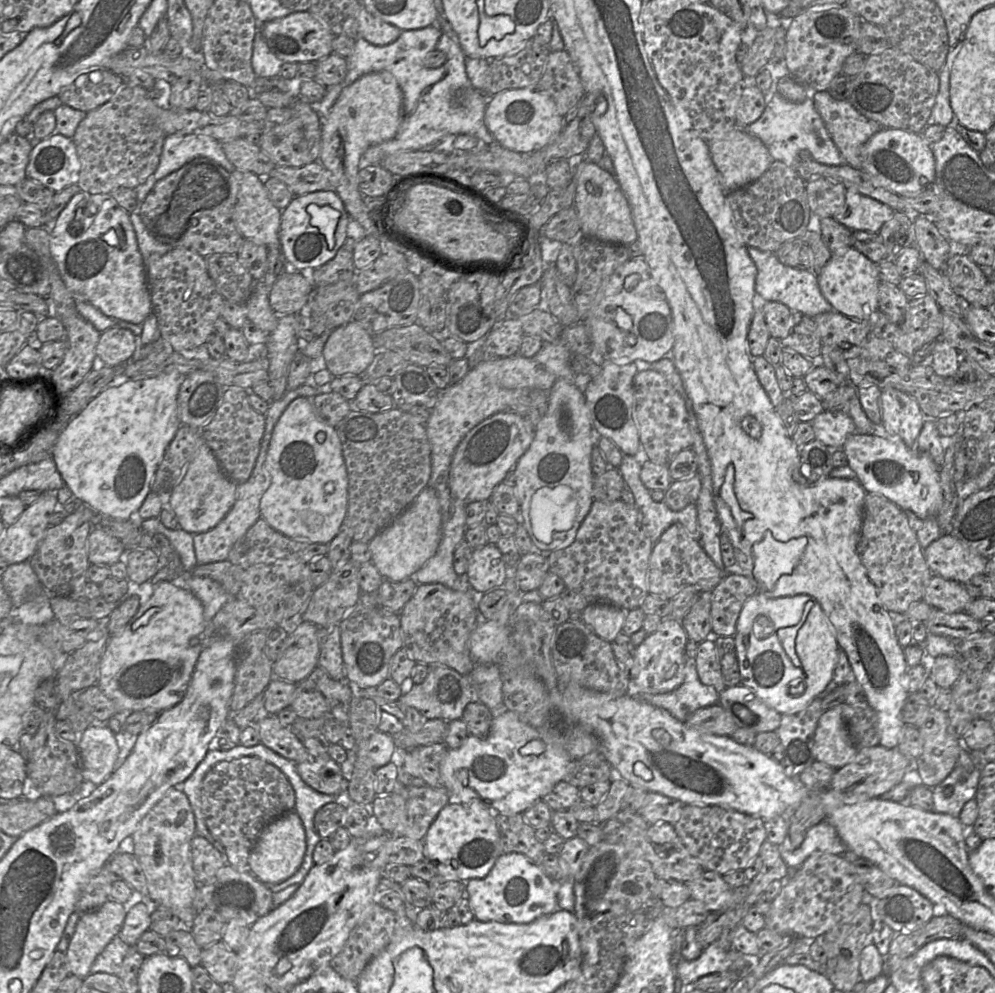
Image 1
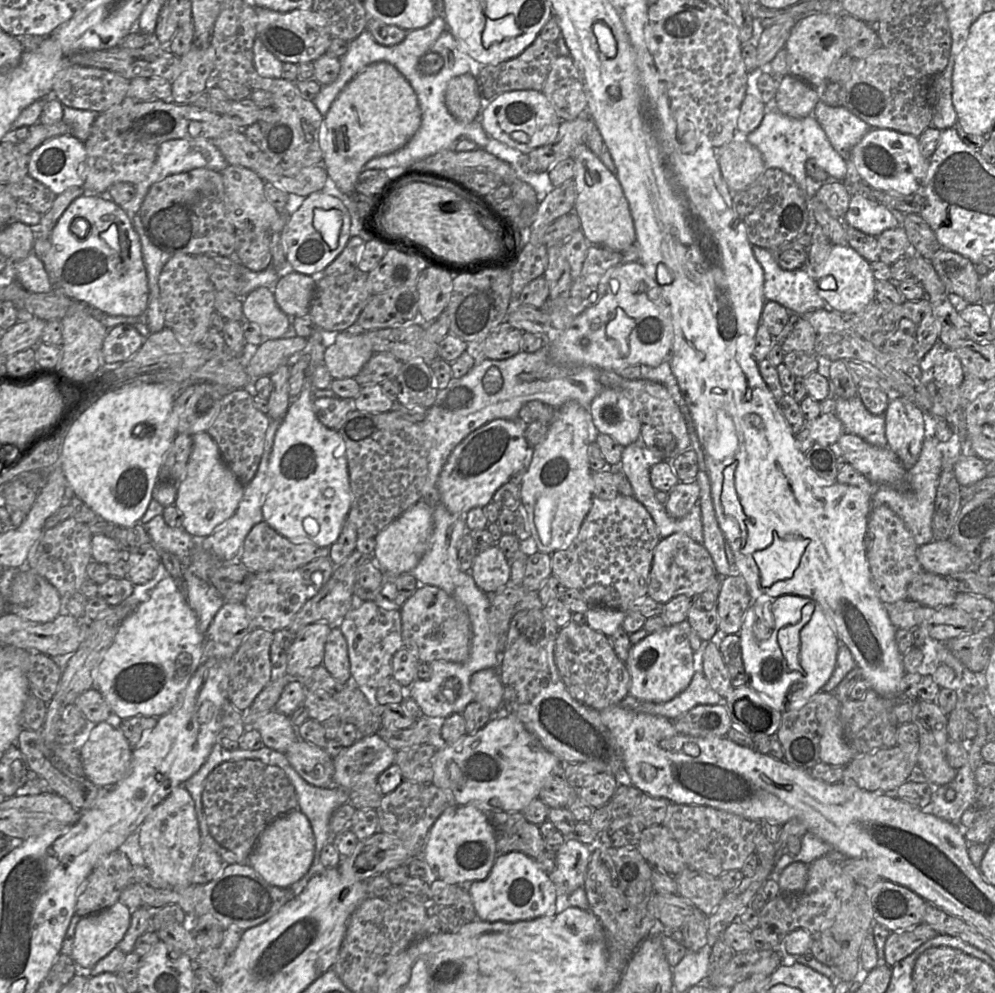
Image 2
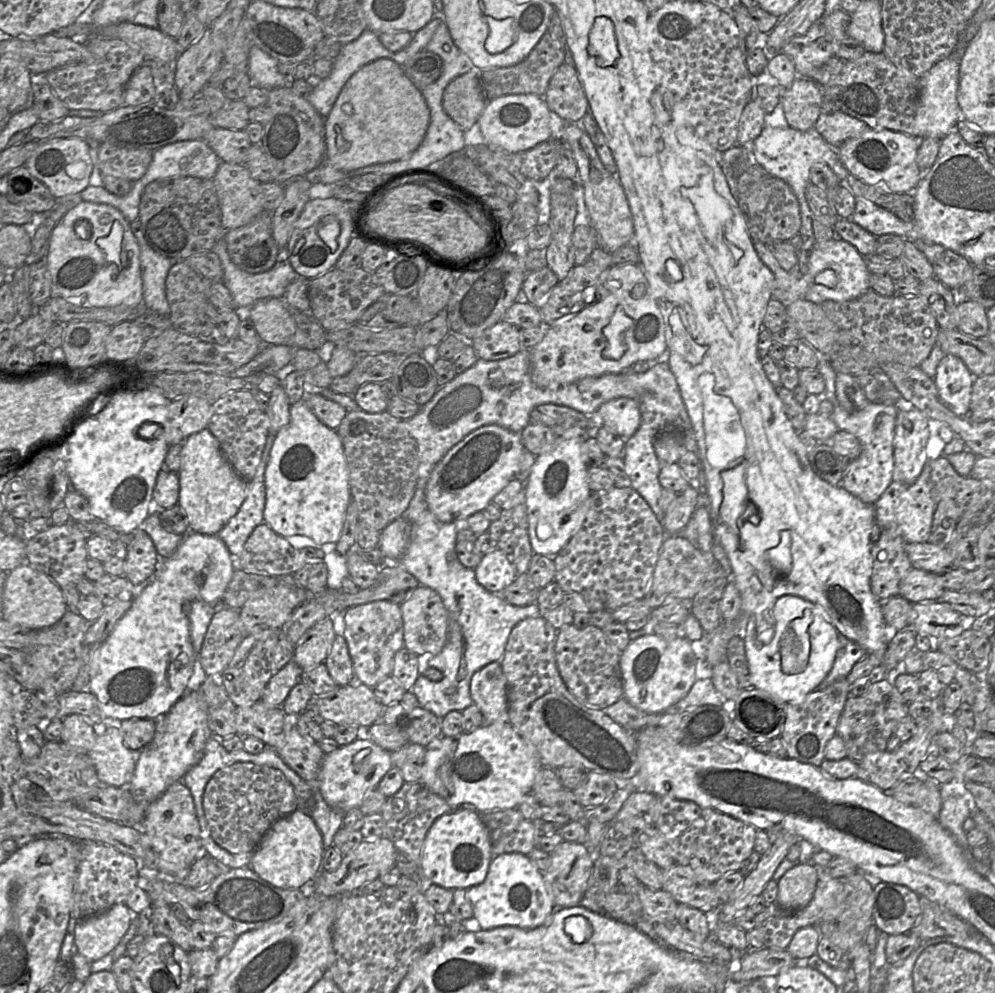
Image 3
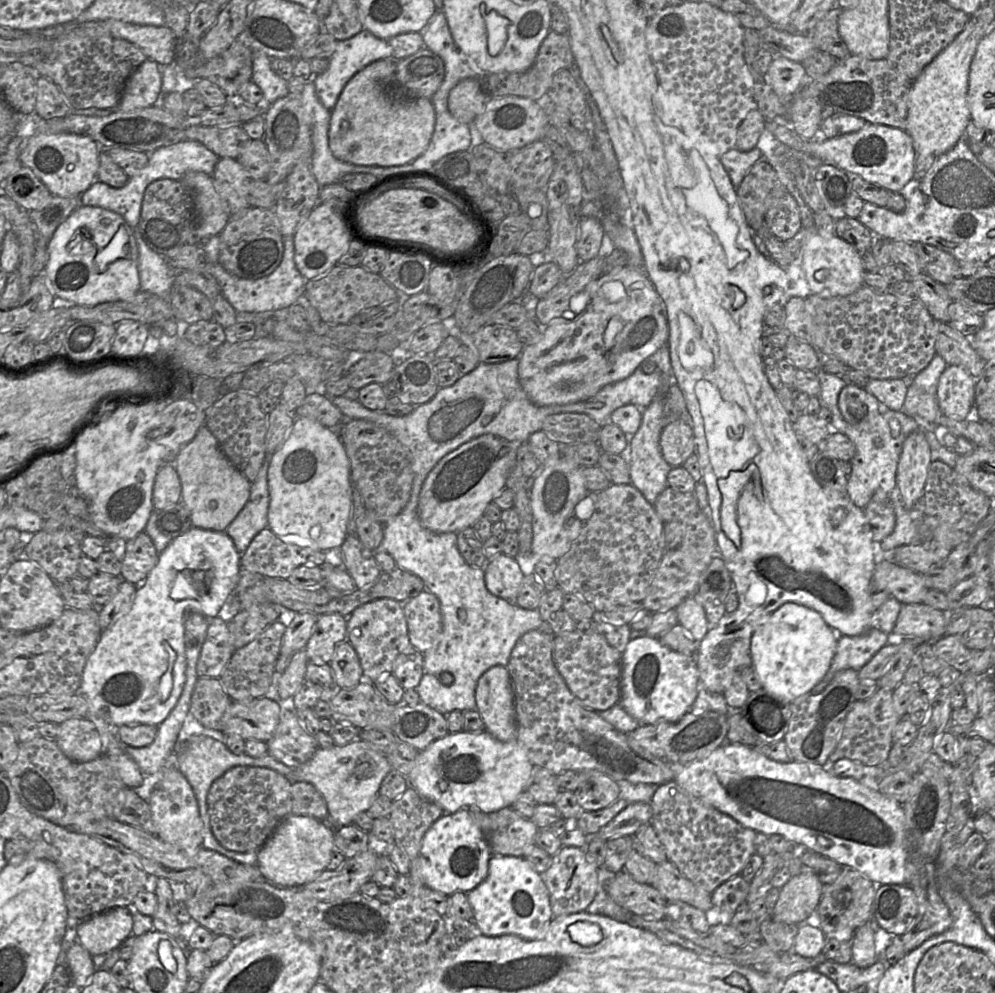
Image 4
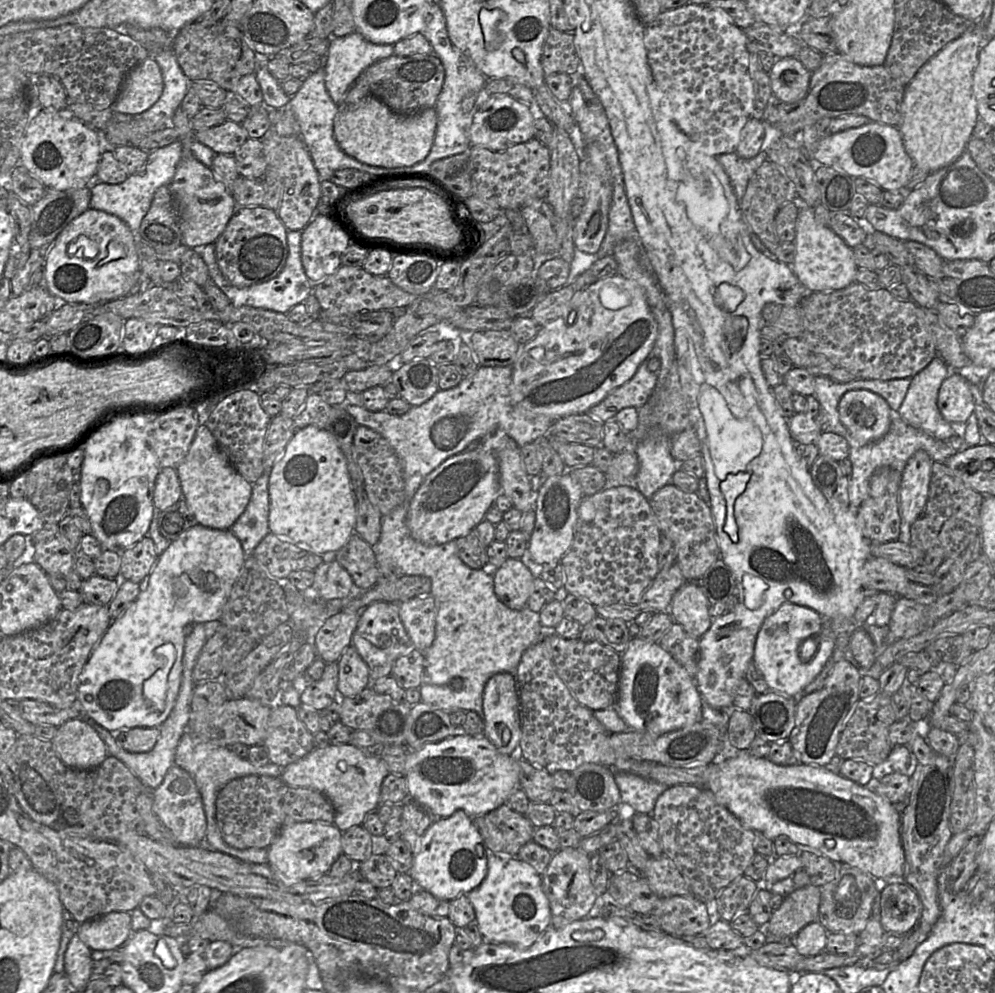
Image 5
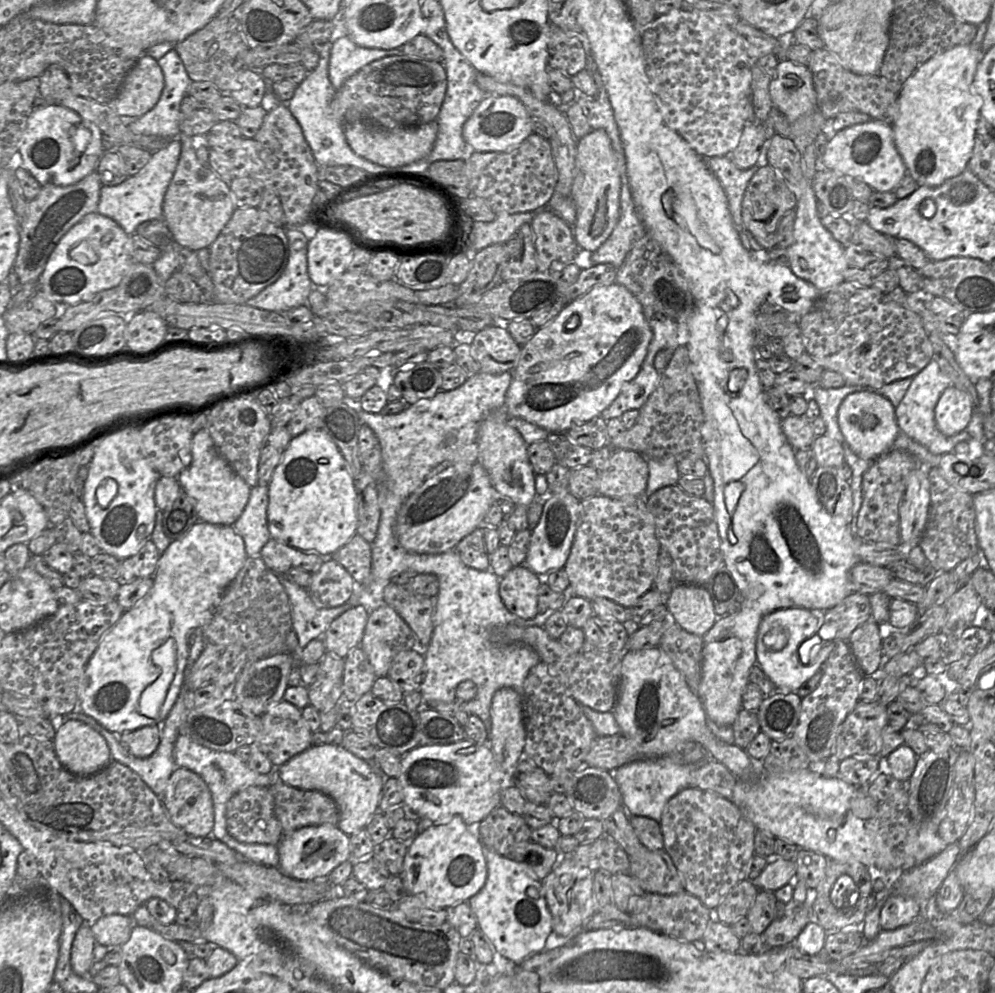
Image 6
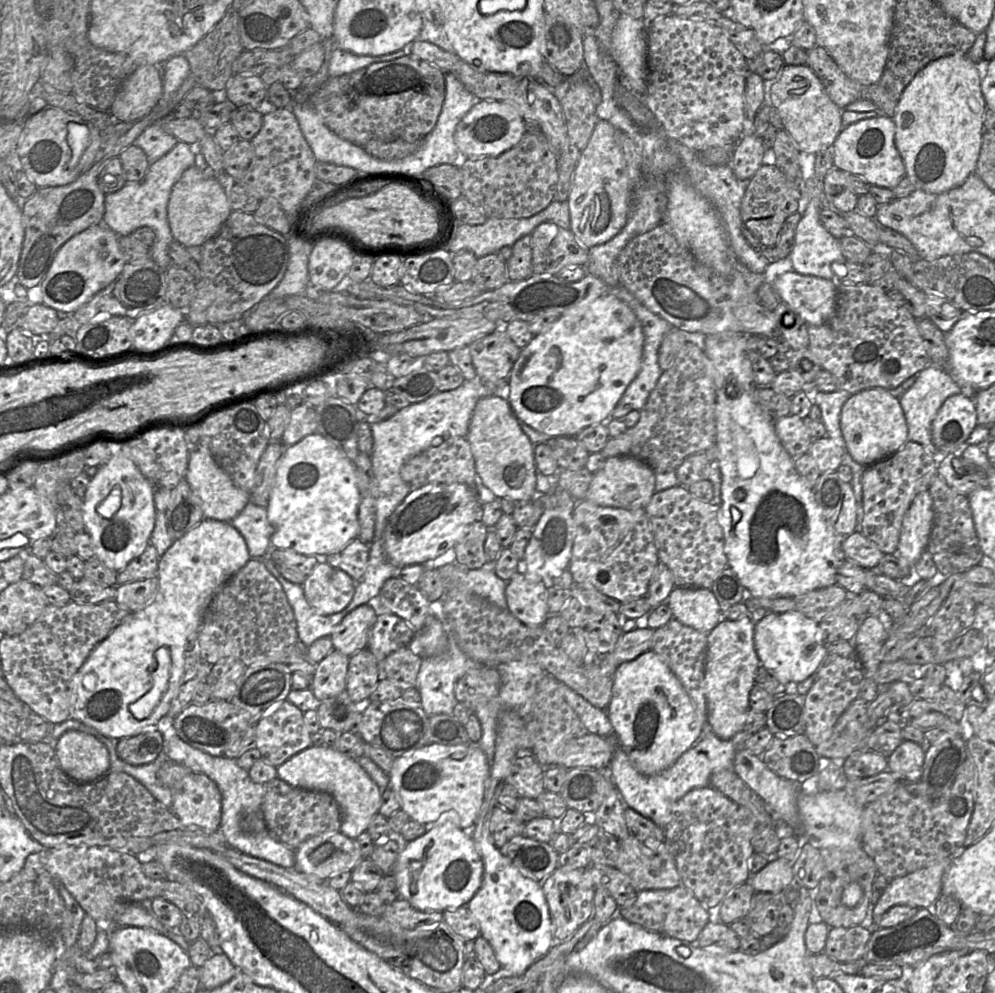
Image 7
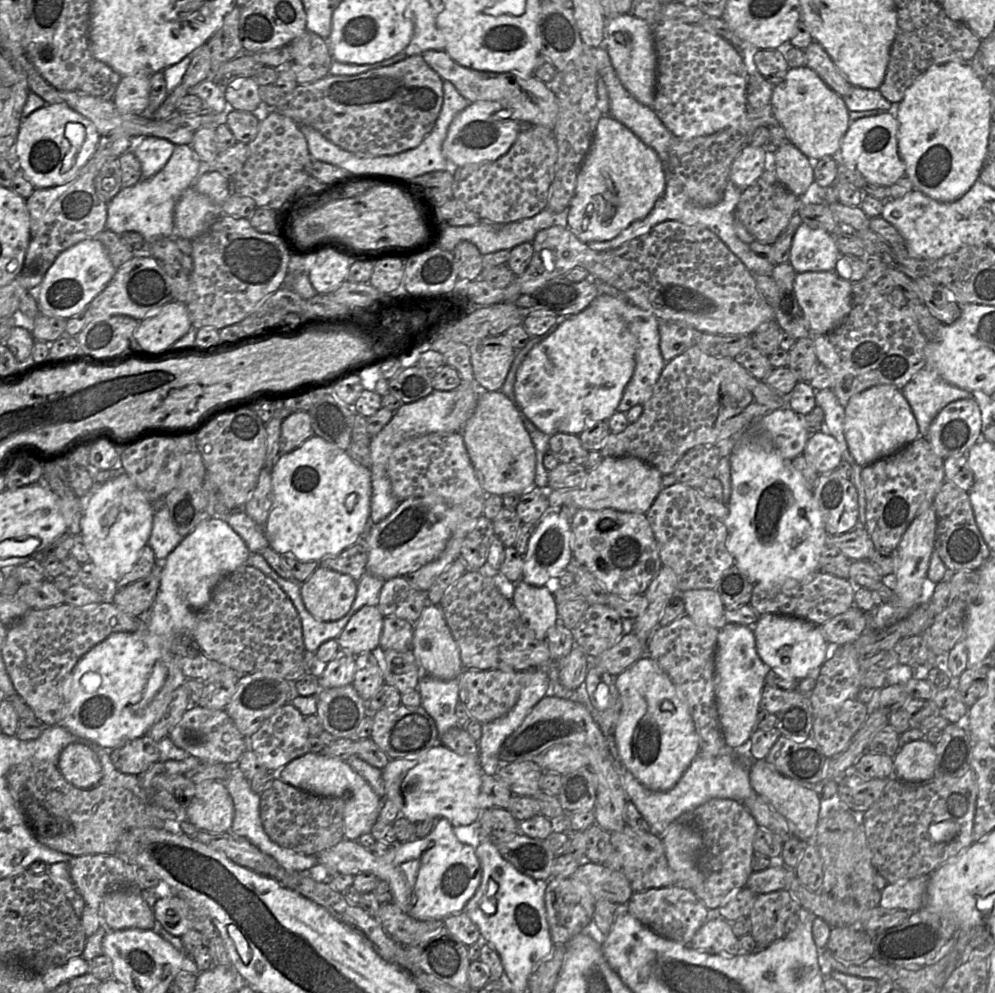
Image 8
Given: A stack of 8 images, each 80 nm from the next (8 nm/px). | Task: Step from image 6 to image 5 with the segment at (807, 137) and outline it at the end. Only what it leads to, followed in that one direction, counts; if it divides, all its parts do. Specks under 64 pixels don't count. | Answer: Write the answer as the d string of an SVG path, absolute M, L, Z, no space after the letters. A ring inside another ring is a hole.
M796 57L777 59L769 72L774 97L785 103L802 100L808 92L811 75Z

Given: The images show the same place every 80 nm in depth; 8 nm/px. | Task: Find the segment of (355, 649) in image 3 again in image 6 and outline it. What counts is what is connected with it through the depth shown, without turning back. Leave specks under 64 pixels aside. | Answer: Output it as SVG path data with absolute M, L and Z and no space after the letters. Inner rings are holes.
M383 605L369 614L360 648L365 652L377 677L387 676L393 658L414 646L419 646L414 632L392 607Z

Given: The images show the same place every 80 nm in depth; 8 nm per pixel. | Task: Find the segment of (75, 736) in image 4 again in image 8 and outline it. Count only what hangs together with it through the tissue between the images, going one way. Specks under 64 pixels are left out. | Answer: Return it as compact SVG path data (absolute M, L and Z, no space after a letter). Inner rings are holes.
M77 741L61 752L57 766L63 777L80 789L94 787L102 778L102 765L88 743Z

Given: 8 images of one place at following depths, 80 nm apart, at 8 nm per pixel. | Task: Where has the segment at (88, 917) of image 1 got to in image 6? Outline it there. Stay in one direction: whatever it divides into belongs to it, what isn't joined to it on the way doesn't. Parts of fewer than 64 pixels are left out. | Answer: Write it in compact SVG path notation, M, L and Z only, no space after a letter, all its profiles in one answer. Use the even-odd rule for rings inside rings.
M113 914L104 916L90 925L96 943L106 947L121 947L131 935L132 916Z

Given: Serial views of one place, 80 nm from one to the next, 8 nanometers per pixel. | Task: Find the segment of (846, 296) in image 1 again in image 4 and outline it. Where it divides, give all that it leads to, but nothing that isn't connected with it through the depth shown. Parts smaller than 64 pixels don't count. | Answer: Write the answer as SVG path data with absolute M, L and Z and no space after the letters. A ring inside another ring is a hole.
M801 229L797 238L801 241L802 269L805 275L805 288L812 294L819 296L847 296L857 291L863 284L864 268L860 253L845 240L834 235L831 238L820 236L814 229ZM826 271L828 277L824 281L817 281L815 273Z

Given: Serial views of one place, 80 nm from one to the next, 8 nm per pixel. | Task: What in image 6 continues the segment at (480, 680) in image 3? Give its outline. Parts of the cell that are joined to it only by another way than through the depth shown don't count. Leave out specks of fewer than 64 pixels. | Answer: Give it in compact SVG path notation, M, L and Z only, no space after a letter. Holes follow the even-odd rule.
M503 687L493 696L491 709L491 729L489 745L495 757L496 764L500 767L501 790L514 785L513 774L525 746L526 729L524 725L522 696L515 689Z

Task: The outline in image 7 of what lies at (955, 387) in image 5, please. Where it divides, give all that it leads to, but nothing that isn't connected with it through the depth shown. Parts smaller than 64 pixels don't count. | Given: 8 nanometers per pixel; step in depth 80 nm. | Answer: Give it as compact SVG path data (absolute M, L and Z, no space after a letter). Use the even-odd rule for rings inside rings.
M962 393L948 397L932 423L932 442L937 448L957 447L978 426L973 400Z

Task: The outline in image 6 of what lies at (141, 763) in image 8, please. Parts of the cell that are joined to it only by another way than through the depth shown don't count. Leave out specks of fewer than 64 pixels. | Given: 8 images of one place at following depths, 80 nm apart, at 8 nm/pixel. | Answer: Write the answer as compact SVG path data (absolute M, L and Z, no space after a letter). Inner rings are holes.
M151 725L117 735L121 746L130 754L140 758L151 756L161 741L161 726Z

